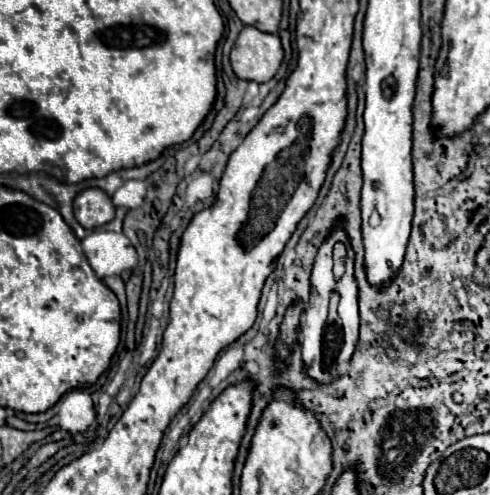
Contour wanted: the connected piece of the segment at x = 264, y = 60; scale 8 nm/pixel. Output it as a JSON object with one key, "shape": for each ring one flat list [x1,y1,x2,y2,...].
{"shape":[[244,26,230,54,238,78,268,82,284,60,284,48,278,34,266,34,258,28]]}

